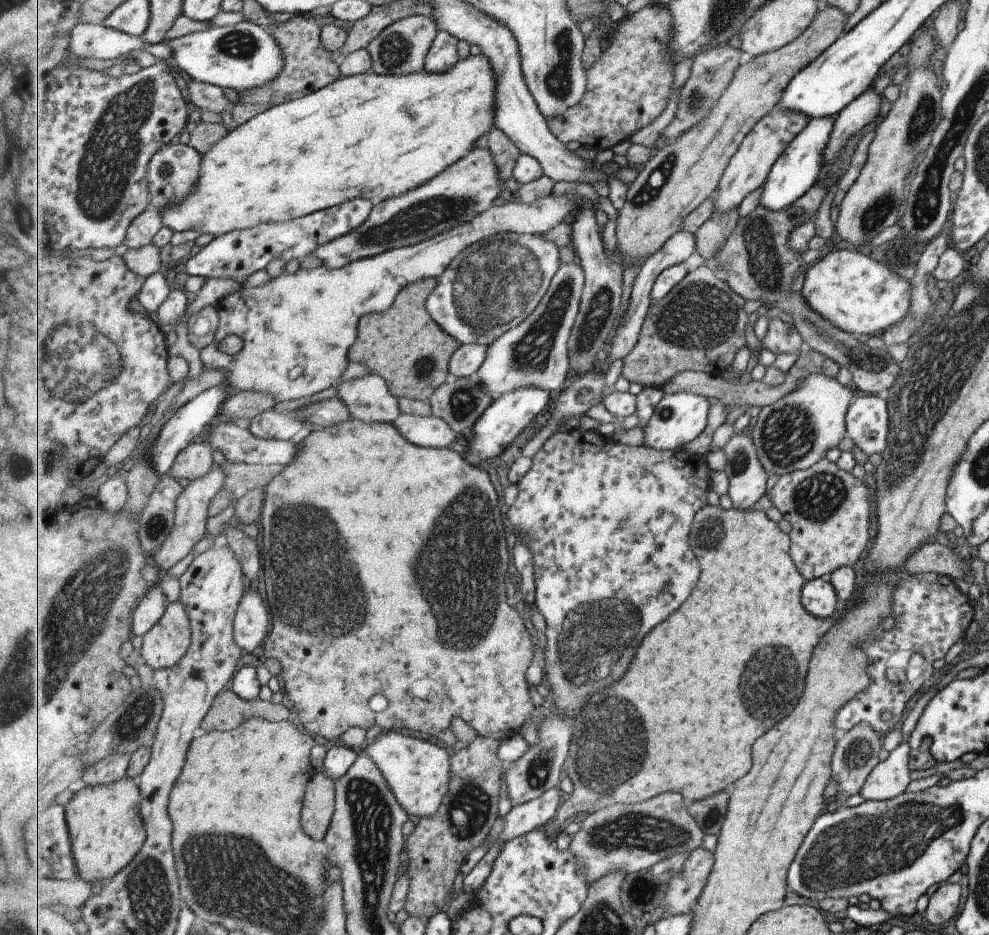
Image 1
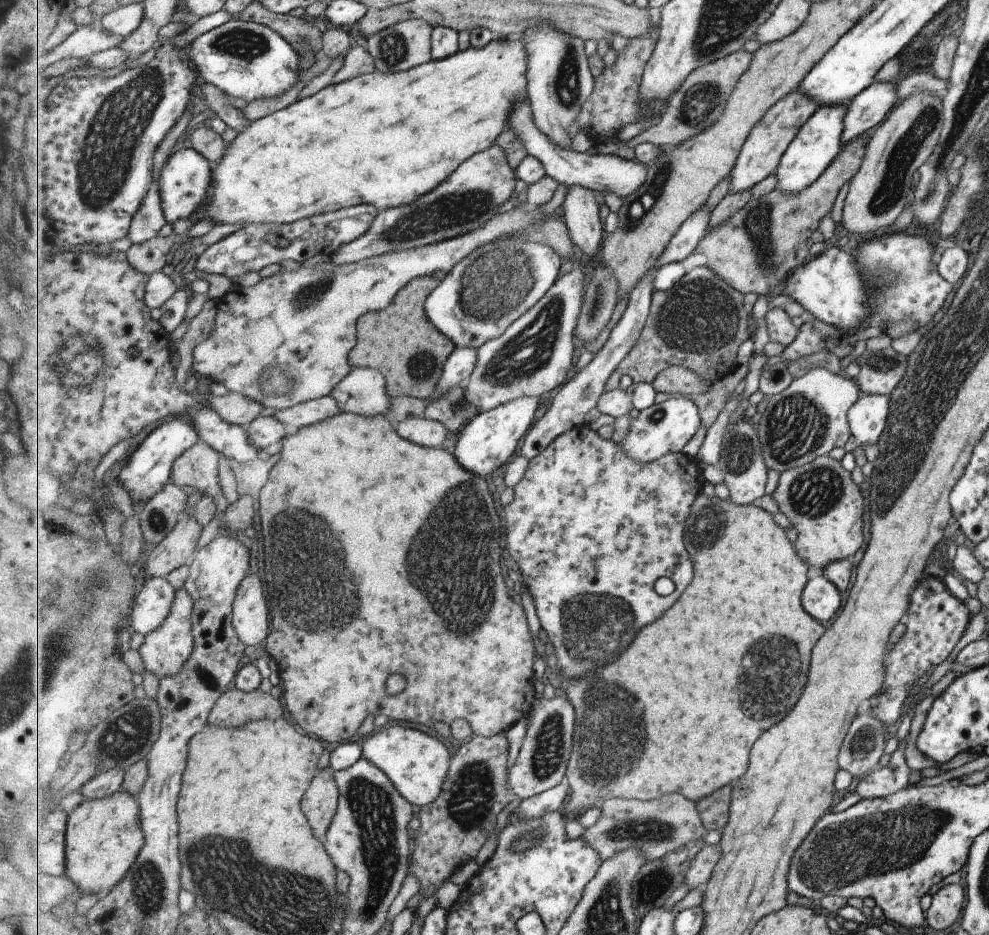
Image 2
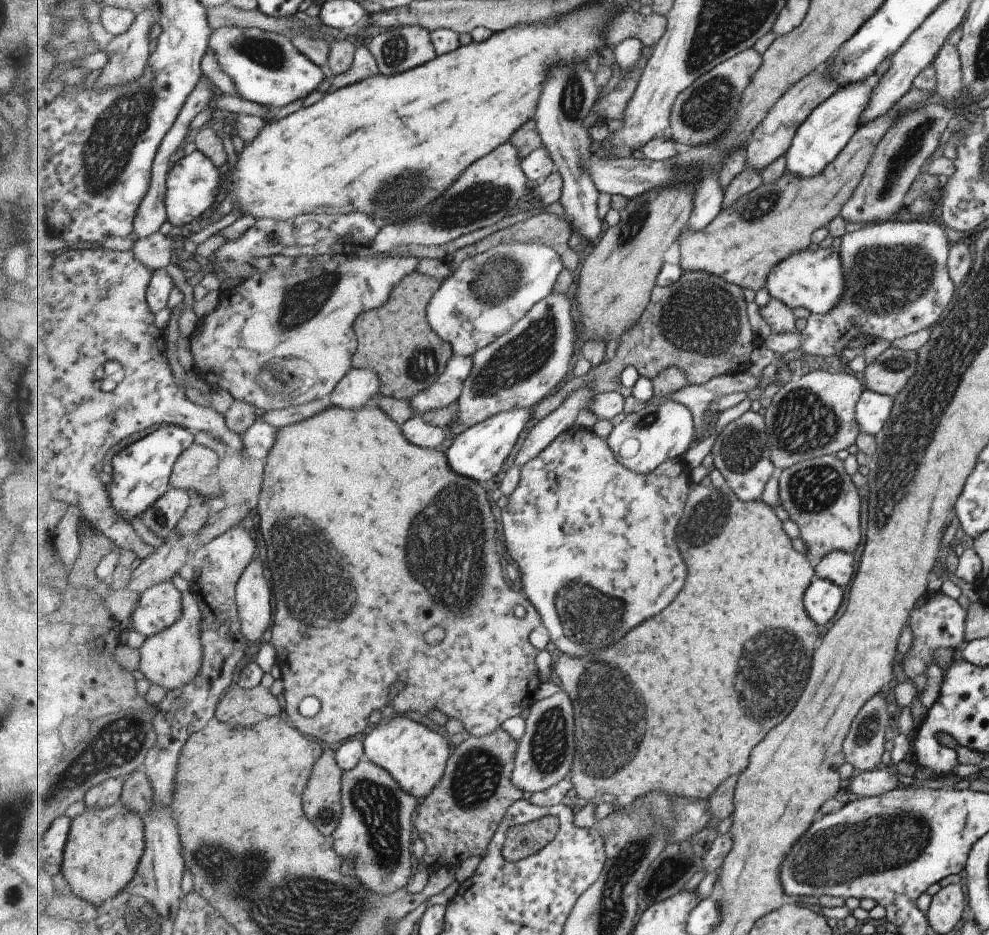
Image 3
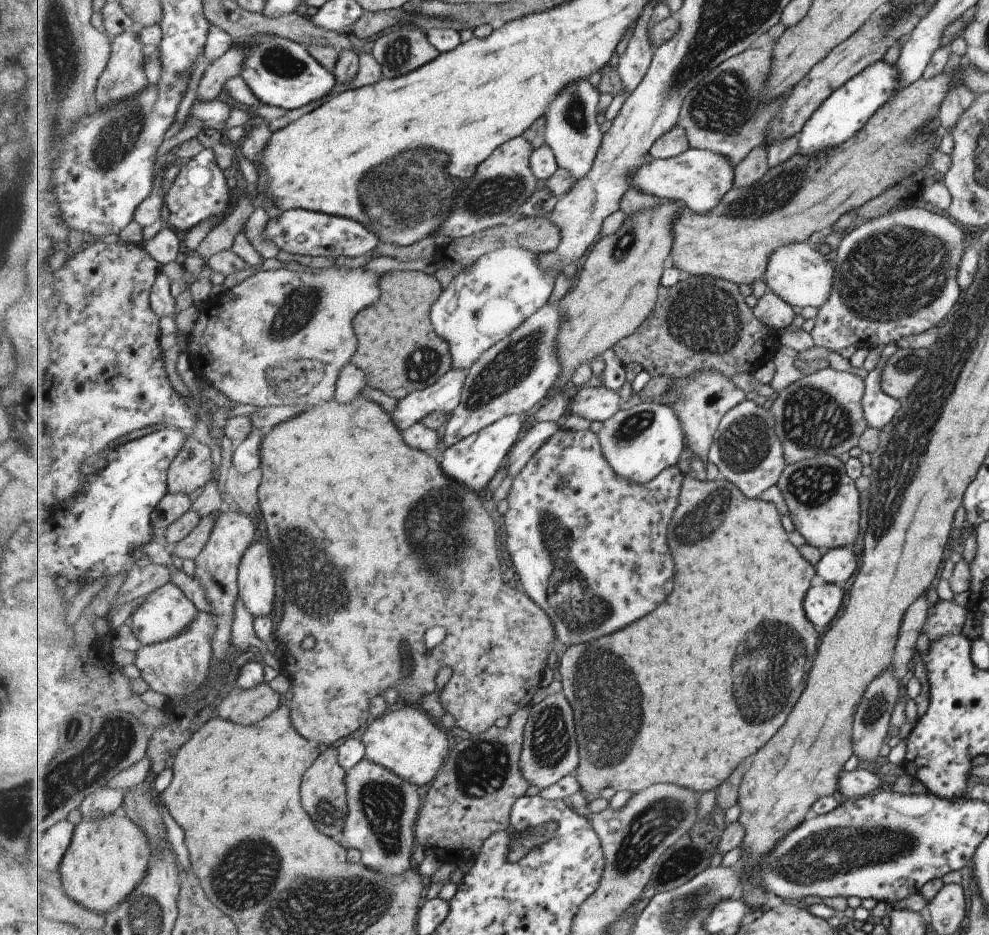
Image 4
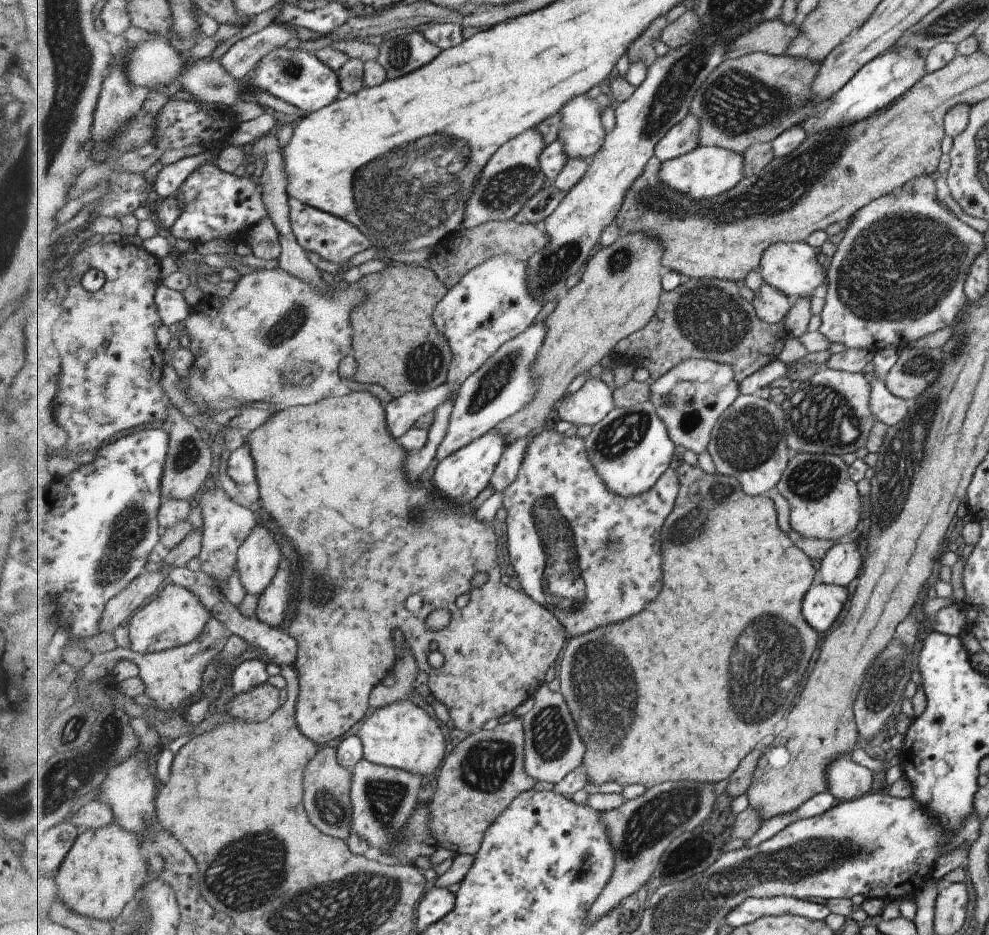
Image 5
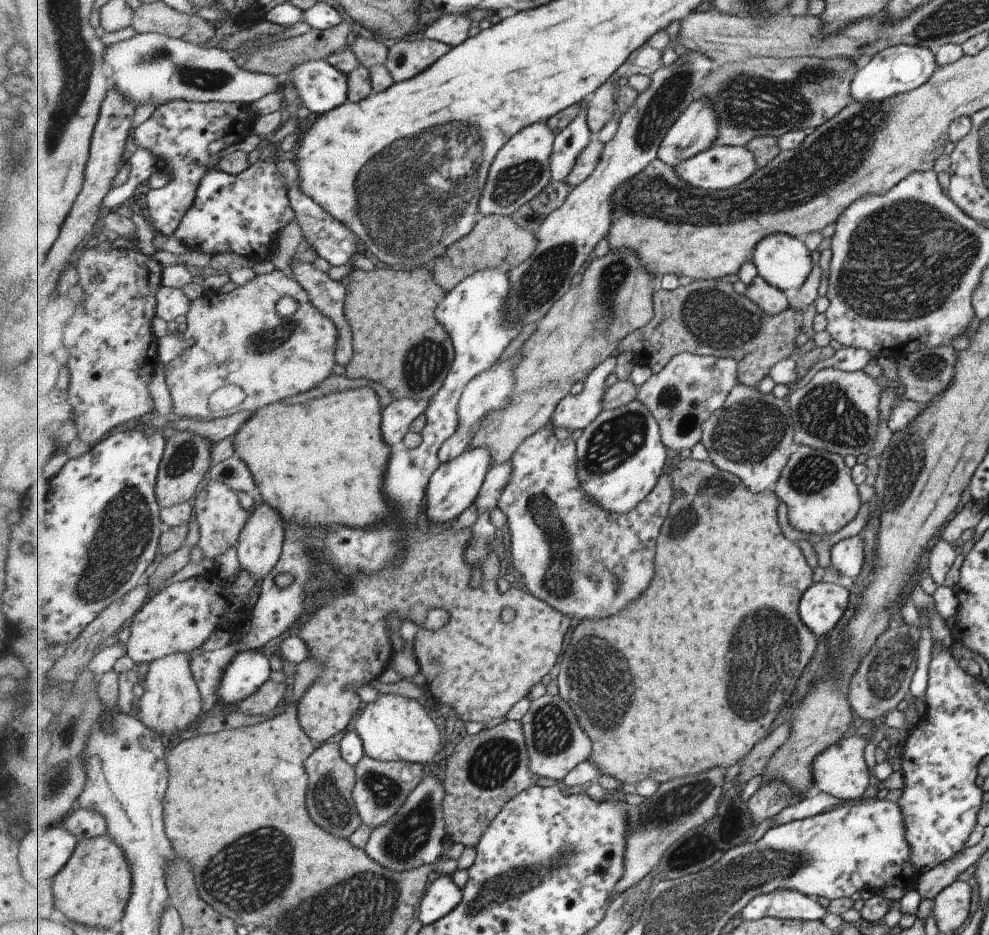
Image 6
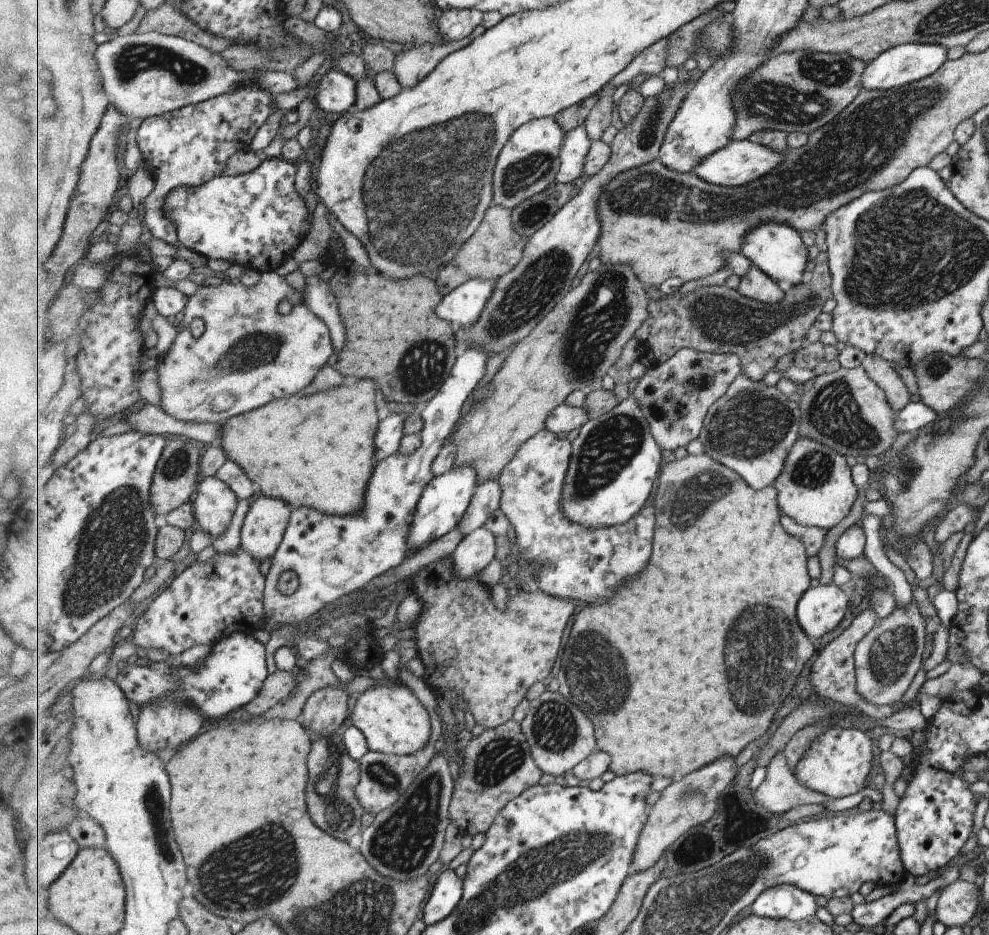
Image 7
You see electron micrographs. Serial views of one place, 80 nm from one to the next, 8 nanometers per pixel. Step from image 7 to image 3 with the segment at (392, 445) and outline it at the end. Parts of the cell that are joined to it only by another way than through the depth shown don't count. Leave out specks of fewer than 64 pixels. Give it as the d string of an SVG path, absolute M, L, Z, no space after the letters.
M454 355L437 382L409 399L414 412L413 417L423 417L427 411L431 412L457 403L474 363L475 357Z

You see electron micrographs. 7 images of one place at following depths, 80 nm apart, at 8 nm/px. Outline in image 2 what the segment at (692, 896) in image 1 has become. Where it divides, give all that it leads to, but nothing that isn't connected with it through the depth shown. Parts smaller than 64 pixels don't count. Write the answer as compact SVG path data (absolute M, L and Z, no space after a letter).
M721 842L716 845L705 845L705 848L695 857L688 872L685 883L688 885L689 890L697 887L701 889L711 880L722 856Z

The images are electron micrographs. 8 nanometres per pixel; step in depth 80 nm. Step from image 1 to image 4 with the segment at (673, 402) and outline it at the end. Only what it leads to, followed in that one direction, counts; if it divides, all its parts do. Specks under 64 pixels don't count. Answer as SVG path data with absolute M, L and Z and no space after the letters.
M641 401L627 410L617 411L602 424L597 436L610 466L622 479L637 485L651 482L667 467L677 465L688 453L685 427L667 405Z

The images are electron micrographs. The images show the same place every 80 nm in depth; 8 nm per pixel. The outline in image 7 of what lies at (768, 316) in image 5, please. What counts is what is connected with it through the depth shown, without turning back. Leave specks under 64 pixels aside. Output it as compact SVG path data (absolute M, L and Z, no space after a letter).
M751 265L751 269L740 279L737 290L750 299L767 304L782 301L785 294L777 281L771 278L771 275L765 274L757 265Z

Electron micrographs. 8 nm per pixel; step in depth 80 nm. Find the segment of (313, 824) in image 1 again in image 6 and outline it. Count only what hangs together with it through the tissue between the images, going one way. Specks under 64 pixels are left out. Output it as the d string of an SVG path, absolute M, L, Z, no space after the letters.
M322 743L307 759L307 774L311 778L311 794L307 796L311 816L319 826L329 830L335 836L349 838L364 820L354 801L354 788L358 782L356 767L343 758L340 743Z

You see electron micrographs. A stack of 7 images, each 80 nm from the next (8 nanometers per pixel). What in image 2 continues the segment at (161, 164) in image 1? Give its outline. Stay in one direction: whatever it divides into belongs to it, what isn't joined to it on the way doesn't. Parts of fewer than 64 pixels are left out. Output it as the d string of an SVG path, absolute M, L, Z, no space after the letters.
M193 147L190 149L177 148L162 170L160 185L162 188L162 207L167 223L174 225L178 220L189 219L200 209L205 192L211 190L214 174L213 165L203 154Z

